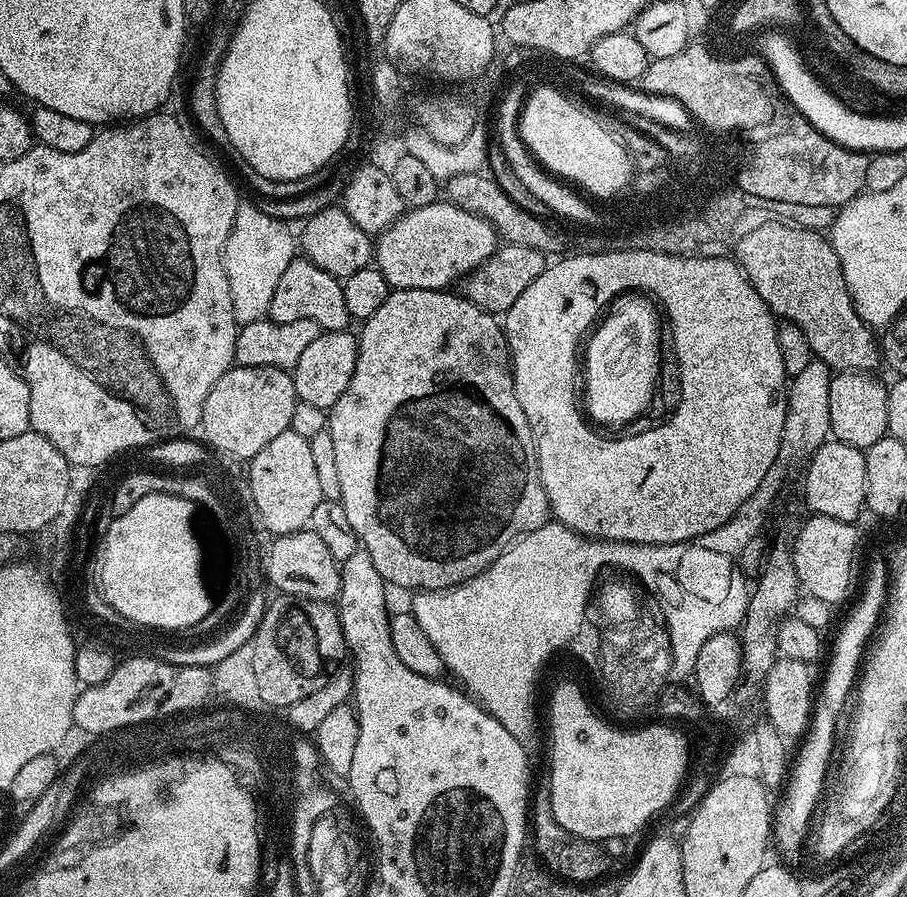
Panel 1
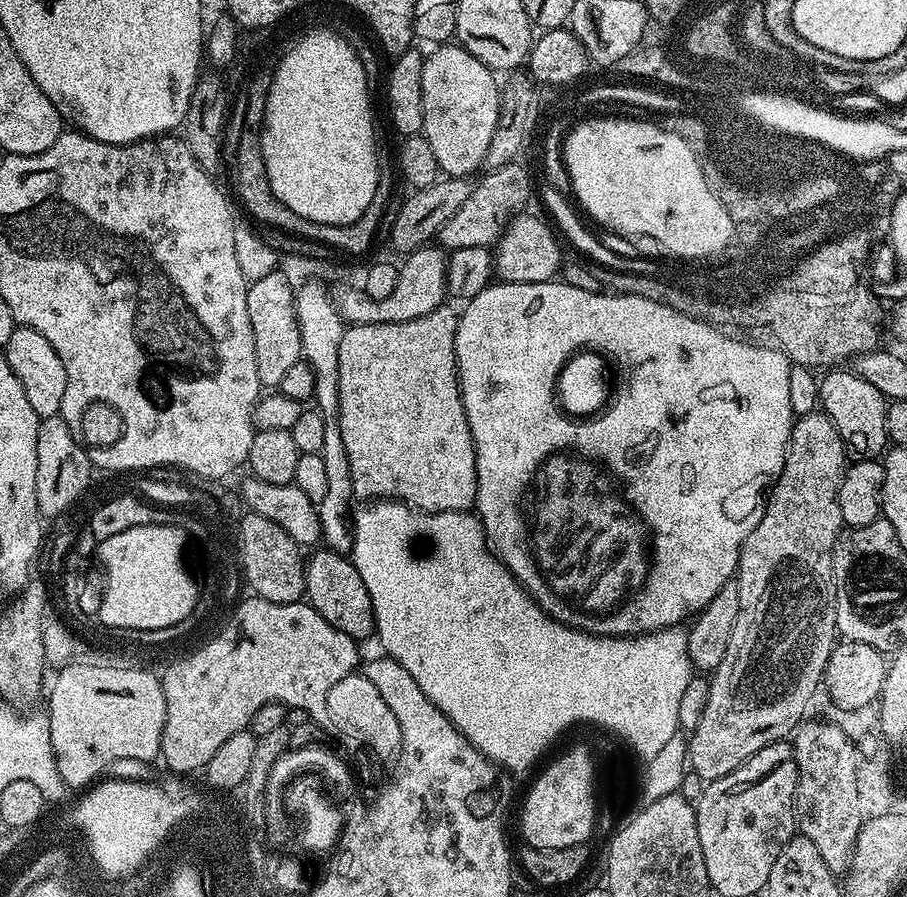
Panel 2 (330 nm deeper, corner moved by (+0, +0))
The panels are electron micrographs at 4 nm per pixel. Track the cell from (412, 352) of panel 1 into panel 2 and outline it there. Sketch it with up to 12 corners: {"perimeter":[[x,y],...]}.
{"perimeter":[[448,306],[352,324],[353,497],[477,503]]}

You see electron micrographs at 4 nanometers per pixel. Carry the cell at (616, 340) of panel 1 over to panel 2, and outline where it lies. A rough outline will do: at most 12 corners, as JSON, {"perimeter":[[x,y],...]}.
{"perimeter":[[617,347],[573,352],[556,377],[566,422],[590,425],[636,369]]}

